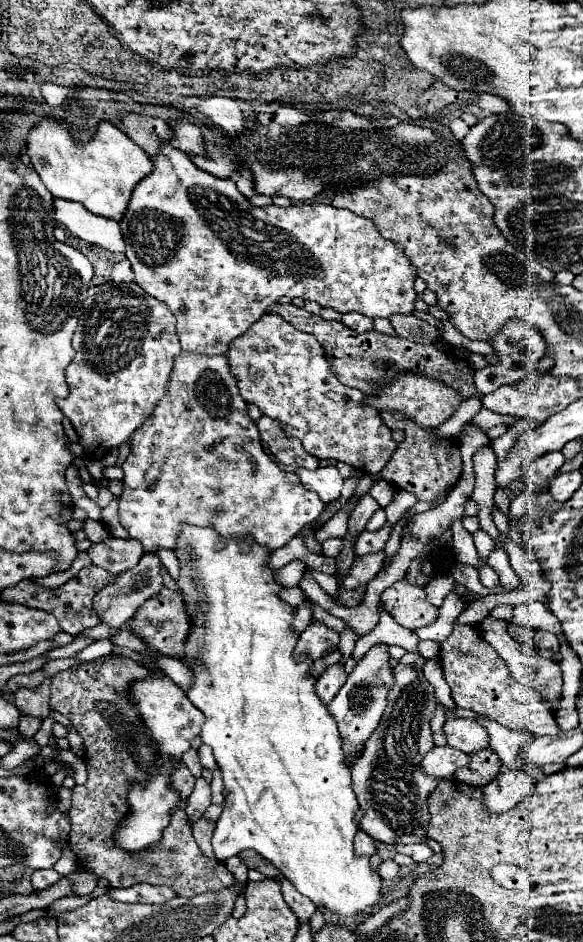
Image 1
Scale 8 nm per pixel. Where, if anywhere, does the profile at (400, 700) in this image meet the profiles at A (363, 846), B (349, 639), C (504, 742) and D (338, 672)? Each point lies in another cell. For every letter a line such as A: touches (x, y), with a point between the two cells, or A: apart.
A: touches (368, 834)
B: apart
C: apart
D: apart

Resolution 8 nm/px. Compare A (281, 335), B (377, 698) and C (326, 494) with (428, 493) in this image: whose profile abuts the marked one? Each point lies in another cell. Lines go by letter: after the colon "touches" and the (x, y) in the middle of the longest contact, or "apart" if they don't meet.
A: touches (389, 459)
B: apart
C: apart

